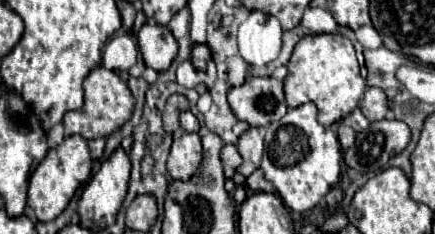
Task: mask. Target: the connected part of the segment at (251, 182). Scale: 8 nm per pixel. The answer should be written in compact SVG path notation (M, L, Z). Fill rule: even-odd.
M255 170L249 178L247 178L247 188L253 190L253 192L273 192L275 186L271 186L271 182L265 180L263 176L263 170Z

